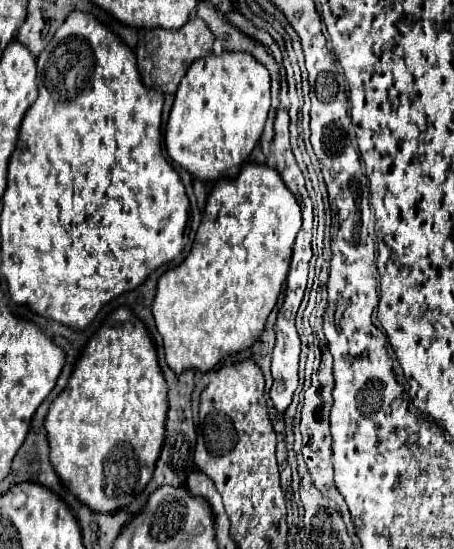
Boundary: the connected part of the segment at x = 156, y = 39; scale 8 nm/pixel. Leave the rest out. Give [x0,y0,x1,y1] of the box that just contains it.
[135,18,215,94]

